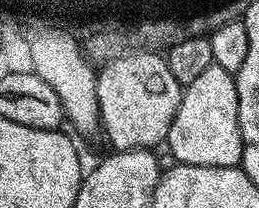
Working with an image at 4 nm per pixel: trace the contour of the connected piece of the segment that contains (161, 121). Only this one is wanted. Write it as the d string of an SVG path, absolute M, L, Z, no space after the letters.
M159 52L154 53L125 53L122 57L115 57L99 70L96 79L98 103L100 104L100 123L102 133L108 136L111 148L116 151L126 149L151 150L152 145L163 146L168 140L168 132L174 123L174 115L180 106L182 87L174 75L170 75L167 60Z

